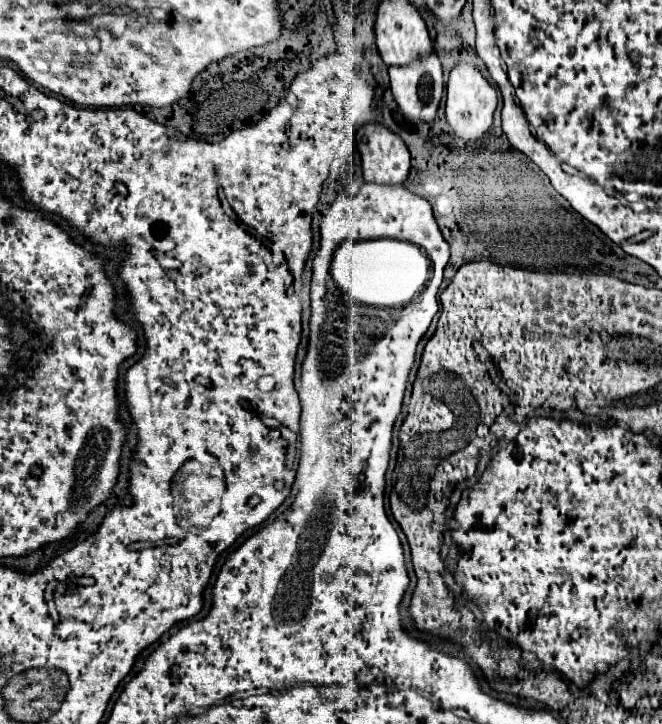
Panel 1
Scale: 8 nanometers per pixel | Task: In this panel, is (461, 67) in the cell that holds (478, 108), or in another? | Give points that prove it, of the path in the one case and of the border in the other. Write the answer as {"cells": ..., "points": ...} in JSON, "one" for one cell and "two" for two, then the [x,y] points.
{"cells":"one","points":[[466,88]]}

